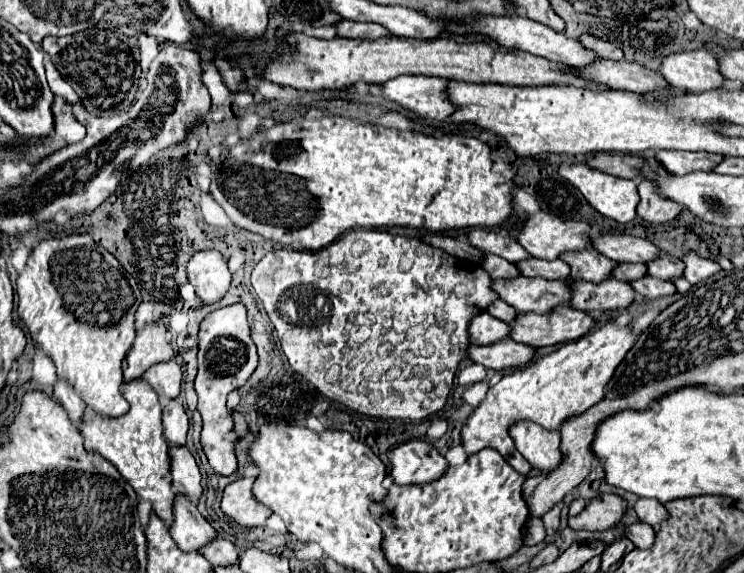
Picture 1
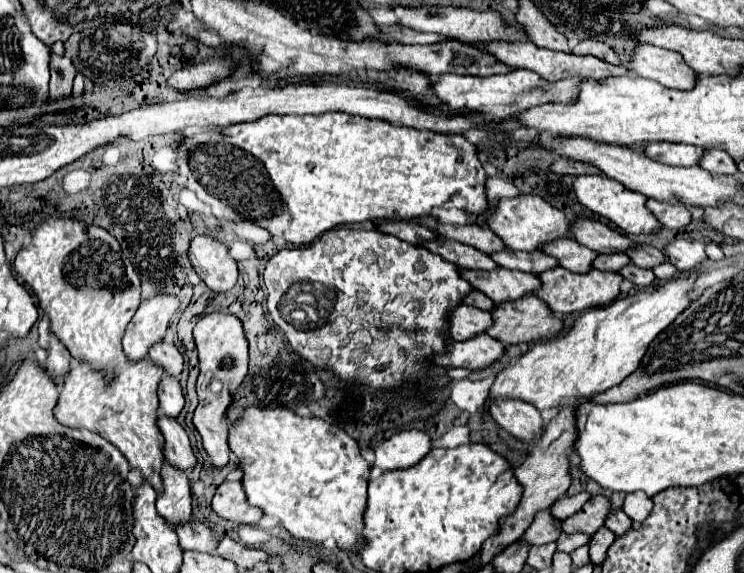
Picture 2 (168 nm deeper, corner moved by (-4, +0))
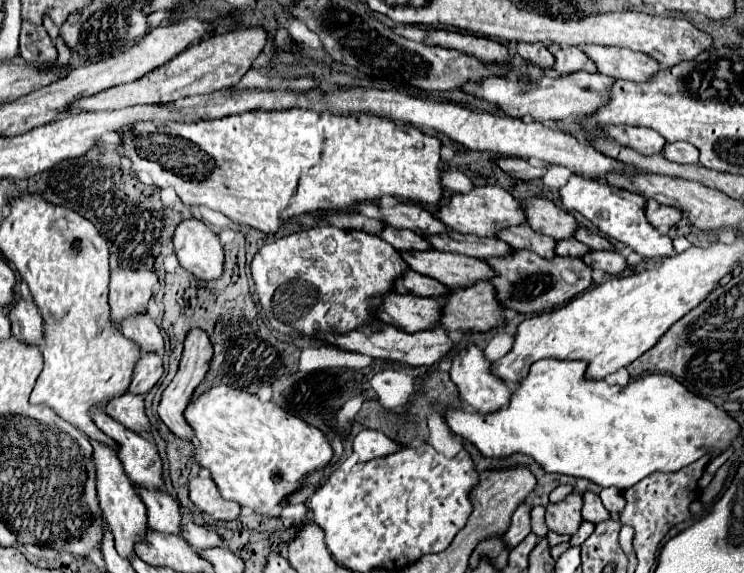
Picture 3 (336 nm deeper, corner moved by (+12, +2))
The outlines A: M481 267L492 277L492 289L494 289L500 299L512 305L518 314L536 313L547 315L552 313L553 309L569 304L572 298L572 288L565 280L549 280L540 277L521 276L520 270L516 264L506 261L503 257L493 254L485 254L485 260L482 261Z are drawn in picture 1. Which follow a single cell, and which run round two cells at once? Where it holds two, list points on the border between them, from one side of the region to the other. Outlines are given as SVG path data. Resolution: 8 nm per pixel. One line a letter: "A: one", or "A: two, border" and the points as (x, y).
A: two, border (520, 276), (496, 278), (493, 280)

